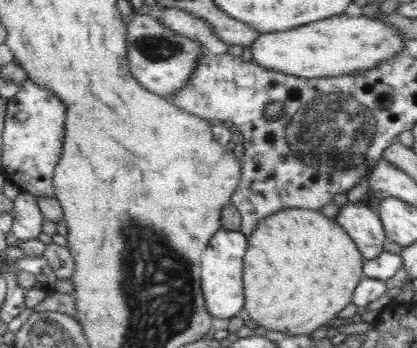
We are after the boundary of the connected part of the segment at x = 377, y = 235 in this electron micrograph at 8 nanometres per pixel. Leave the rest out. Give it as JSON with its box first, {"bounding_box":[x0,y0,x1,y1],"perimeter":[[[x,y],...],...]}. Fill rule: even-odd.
{"bounding_box":[334,202,387,260],"perimeter":[[[347,202],[334,219],[354,240],[365,260],[383,252],[387,237],[379,216],[368,205]]]}

